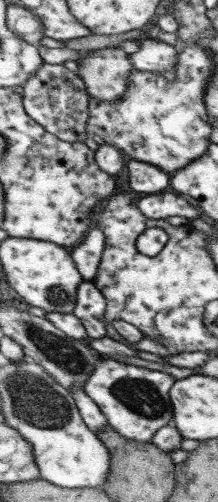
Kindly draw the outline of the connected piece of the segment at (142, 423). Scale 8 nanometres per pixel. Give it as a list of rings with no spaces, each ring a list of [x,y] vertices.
[[[99,357],[95,372],[89,376],[84,391],[98,403],[113,429],[134,441],[151,443],[159,429],[176,427],[174,406],[169,398],[173,384],[175,376],[167,372]]]

